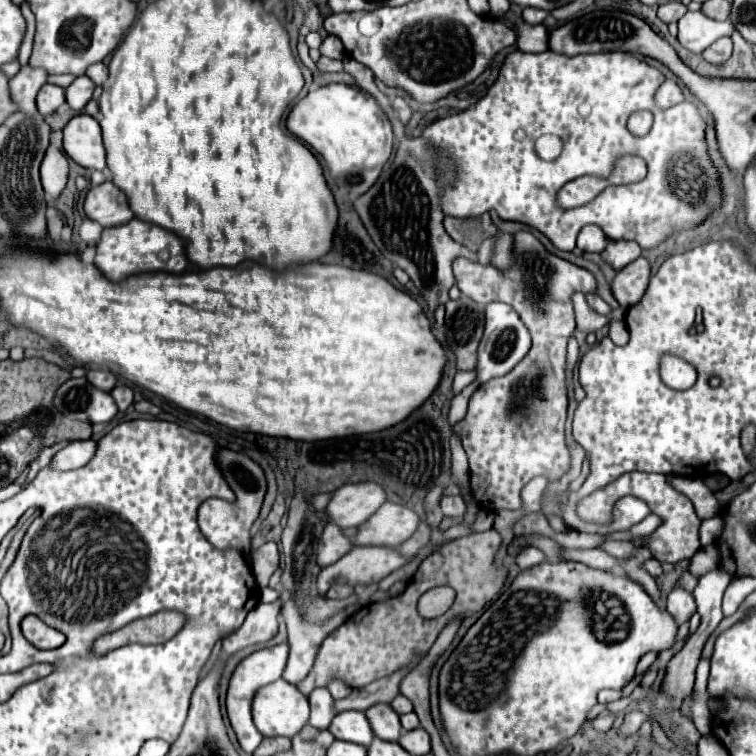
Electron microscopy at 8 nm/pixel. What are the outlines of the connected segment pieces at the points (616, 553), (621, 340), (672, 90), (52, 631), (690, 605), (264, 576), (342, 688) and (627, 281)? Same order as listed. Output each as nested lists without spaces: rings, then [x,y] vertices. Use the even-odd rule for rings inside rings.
[[[604,540],[598,548],[602,548],[608,554],[612,554],[614,558],[626,558],[636,550],[630,542],[622,542],[622,540]]]
[[[612,320],[610,322],[610,338],[614,344],[626,344],[628,342],[628,330],[622,320]]]
[[[666,80],[662,82],[662,86],[656,90],[656,106],[666,110],[666,108],[672,108],[676,106],[678,102],[682,102],[684,96],[682,96],[682,90],[678,88],[678,84],[674,80]]]
[[[26,616],[22,620],[22,632],[30,644],[40,650],[52,650],[64,644],[64,634],[48,624],[44,624],[38,616]]]
[[[674,586],[674,590],[668,594],[668,612],[678,624],[690,620],[690,616],[696,612],[694,594],[684,590],[682,586]]]
[[[266,542],[262,548],[252,552],[252,574],[260,588],[268,586],[270,576],[279,566],[280,554],[276,542]]]
[[[332,678],[332,680],[328,682],[328,686],[326,686],[326,688],[330,690],[330,694],[332,694],[336,700],[346,698],[346,696],[352,692],[352,688],[350,688],[350,686],[346,686],[340,678]]]
[[[638,258],[636,262],[622,268],[612,280],[612,292],[620,306],[626,310],[642,300],[644,290],[650,284],[650,262],[646,258]]]

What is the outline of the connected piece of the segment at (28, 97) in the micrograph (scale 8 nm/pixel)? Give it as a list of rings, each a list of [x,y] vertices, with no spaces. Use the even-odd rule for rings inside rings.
[[[20,68],[20,72],[10,80],[10,96],[18,106],[18,112],[36,114],[36,94],[46,84],[48,74],[36,68]]]

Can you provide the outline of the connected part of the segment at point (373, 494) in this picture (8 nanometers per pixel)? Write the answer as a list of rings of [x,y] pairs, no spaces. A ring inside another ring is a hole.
[[[358,482],[344,484],[338,488],[326,508],[326,514],[332,522],[342,528],[362,526],[378,506],[386,502],[386,490],[376,482]]]

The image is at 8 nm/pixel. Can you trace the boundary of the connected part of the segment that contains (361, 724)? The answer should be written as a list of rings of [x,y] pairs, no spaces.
[[[346,710],[340,712],[330,728],[328,728],[336,740],[346,740],[346,742],[354,742],[360,746],[370,746],[370,742],[374,740],[374,730],[370,730],[370,722],[366,718],[364,712],[360,710]]]

